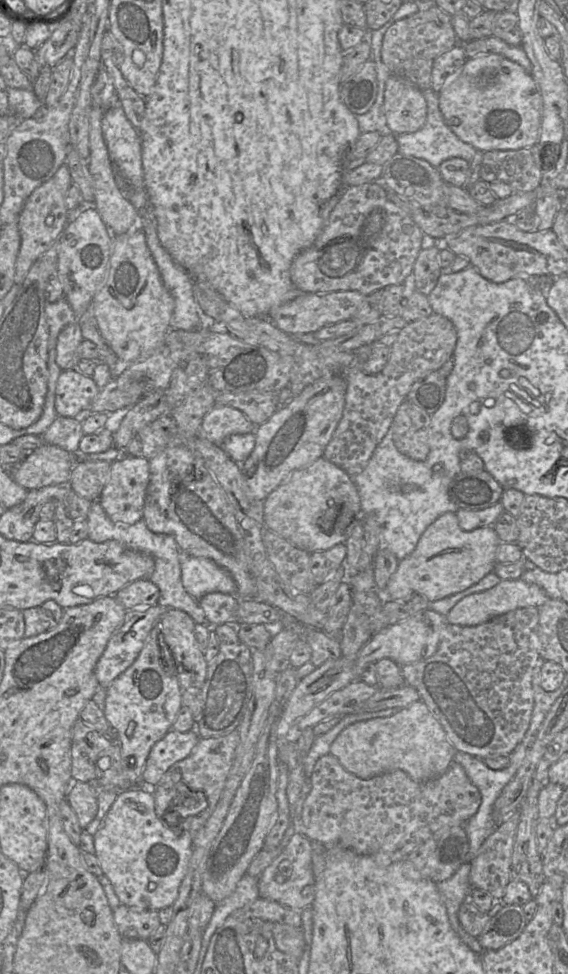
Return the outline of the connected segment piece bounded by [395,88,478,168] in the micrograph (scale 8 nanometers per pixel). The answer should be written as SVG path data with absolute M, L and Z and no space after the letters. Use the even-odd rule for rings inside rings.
M427 89L422 91L427 102L427 118L424 126L413 133L396 134L398 153L404 156L412 156L429 162L432 166L438 166L450 158L461 158L471 162L478 153L470 144L463 142L445 123L439 109L439 92Z

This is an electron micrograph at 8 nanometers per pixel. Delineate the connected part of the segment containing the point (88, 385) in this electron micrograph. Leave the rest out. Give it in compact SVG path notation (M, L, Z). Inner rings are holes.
M73 369L62 370L55 390L54 406L58 416L75 418L91 405L99 391L92 377Z

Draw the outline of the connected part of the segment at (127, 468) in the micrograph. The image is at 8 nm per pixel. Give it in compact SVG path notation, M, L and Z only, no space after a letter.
M125 456L111 463L108 480L97 501L114 523L132 525L142 519L149 477L149 459Z

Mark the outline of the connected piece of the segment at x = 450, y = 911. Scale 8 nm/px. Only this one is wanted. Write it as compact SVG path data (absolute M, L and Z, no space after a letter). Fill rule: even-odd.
M465 862L446 881L438 883L437 887L446 907L449 921L461 938L461 940L475 953L481 955L484 952L476 937L468 934L461 926L458 919L458 912L463 901L473 890L470 883L471 862Z

